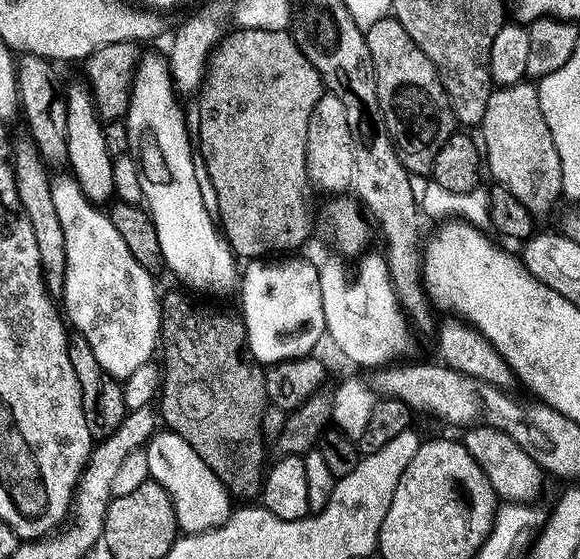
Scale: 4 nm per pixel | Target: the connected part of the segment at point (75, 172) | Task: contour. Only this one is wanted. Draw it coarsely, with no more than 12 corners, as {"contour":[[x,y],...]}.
{"contour":[[88,85],[66,89],[71,175],[108,205],[114,157]]}

